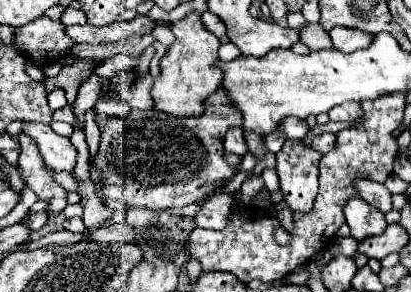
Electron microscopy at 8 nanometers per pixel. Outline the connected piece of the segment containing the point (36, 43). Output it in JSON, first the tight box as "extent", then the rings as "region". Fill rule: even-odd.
{"extent":[16,16,74,66],"region":[[[46,16],[16,28],[16,44],[26,58],[38,66],[48,66],[52,60],[66,56],[74,46],[74,42],[64,34],[64,24]]]}

